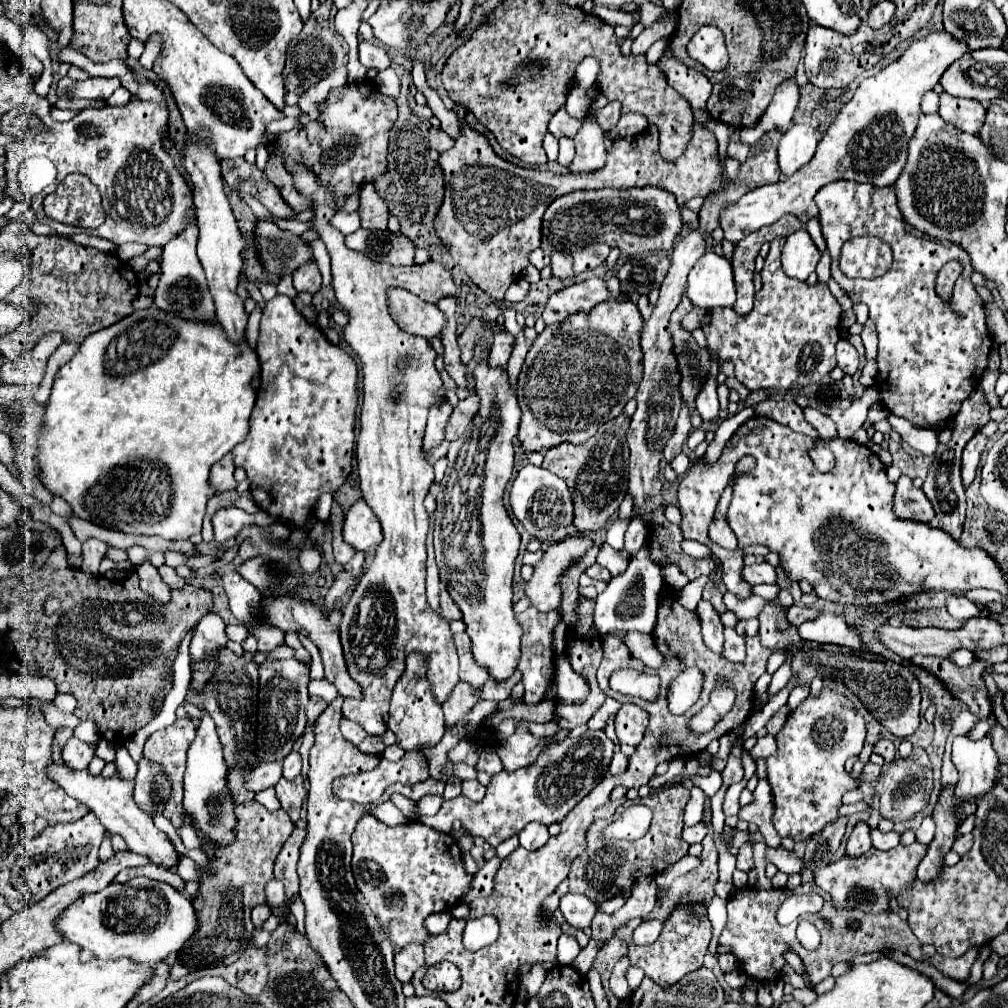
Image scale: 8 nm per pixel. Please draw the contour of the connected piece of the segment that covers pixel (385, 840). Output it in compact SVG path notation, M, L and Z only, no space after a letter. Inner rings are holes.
M364 816L352 834L352 844L352 872L356 886L396 948L404 948L408 944L424 944L430 938L424 920L434 912L446 912L456 906L470 888L472 876L464 870L462 852L456 844L456 838L452 834L436 832L418 820L390 828L374 816Z

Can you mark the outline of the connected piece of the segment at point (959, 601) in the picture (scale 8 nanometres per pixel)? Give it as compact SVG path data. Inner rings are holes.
M952 594L952 596L948 596L946 608L948 608L948 612L950 612L956 620L970 620L972 616L978 616L978 614L980 614L980 608L978 608L972 600L968 600L966 596L962 596L962 594Z

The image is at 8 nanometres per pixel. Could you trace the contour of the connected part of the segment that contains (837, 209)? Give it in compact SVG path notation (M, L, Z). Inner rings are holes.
M838 180L838 182L826 184L816 194L816 204L820 210L822 234L828 244L828 252L832 256L832 278L848 292L852 302L860 302L860 304L868 306L870 320L876 324L876 332L878 332L878 340L880 340L876 388L880 392L884 406L894 416L902 416L916 426L928 426L928 424L936 424L940 420L952 420L952 416L956 416L956 412L960 410L960 404L978 386L978 382L986 370L988 354L992 348L992 338L986 328L984 302L978 296L978 292L970 280L974 268L972 268L968 252L964 252L958 244L936 242L930 236L924 236L924 232L916 232L916 228L912 228L904 220L892 186L876 188L876 186L864 184L864 182ZM854 236L876 236L892 246L894 262L892 262L892 268L884 276L872 278L872 280L852 280L840 272L840 268L838 268L840 248L844 246L844 242L848 242ZM952 258L956 258L964 264L964 272L956 280L950 300L944 300L936 294L934 282L936 282L936 272L942 268L942 264L946 264Z

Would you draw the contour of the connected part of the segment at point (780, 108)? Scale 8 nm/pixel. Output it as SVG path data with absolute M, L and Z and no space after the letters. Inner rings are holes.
M792 76L776 88L776 94L770 106L764 112L764 116L760 118L760 122L756 124L756 128L740 130L740 140L750 146L756 140L760 140L762 134L770 130L788 130L792 126L792 114L798 106L798 98L800 98L800 88L796 84L796 78Z

